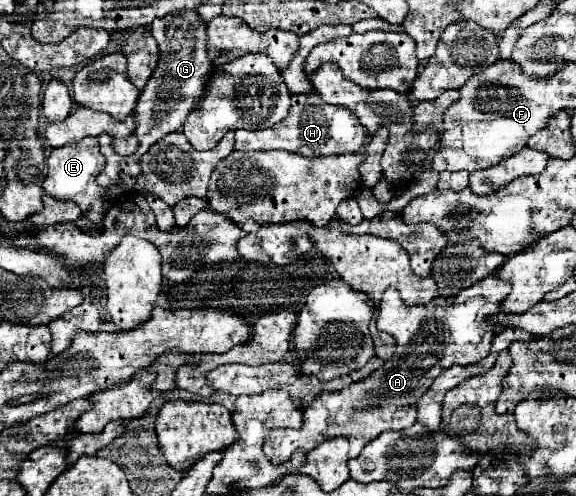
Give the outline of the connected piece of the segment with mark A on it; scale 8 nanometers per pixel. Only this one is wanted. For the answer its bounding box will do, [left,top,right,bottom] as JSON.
[263,276,511,464]

